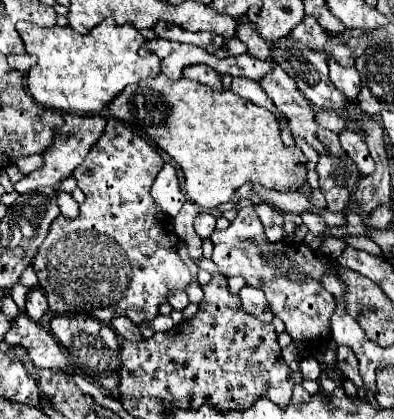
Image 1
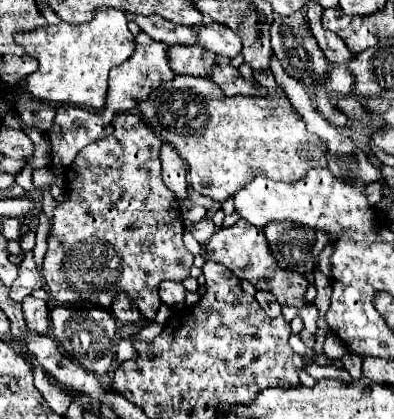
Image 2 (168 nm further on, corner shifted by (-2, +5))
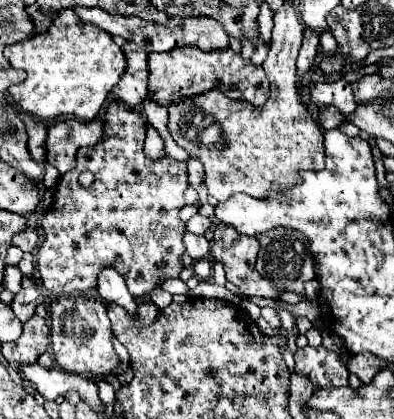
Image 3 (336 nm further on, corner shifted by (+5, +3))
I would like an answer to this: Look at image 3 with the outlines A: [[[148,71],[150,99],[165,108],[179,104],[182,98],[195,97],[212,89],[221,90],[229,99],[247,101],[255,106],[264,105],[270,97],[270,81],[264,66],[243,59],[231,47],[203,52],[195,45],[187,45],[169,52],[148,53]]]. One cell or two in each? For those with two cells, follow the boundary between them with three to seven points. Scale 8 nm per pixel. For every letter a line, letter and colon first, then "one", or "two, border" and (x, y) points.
A: one

